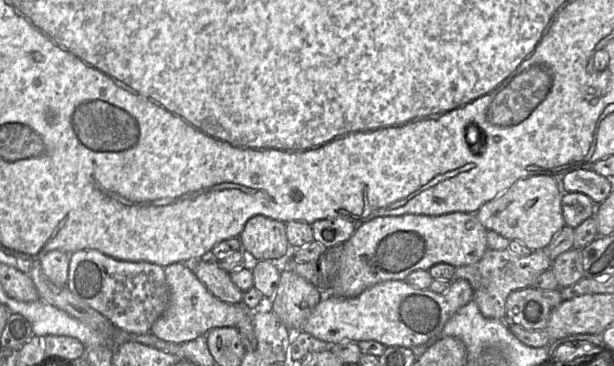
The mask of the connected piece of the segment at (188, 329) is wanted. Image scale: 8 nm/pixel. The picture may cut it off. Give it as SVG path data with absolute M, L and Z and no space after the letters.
M174 263L171 265L168 265L167 267L164 268L164 273L165 273L165 278L167 285L169 287L169 293L170 293L170 298L169 298L169 304L166 309L166 311L163 313L163 315L152 325L150 332L158 337L161 340L168 341L168 342L173 342L177 344L182 344L184 342L192 341L196 339L199 336L205 336L209 330L213 328L218 328L218 327L236 327L239 321L241 321L245 314L247 314L248 311L253 311L247 309L242 303L241 304L229 304L226 303L218 298L216 298L213 294L211 294L205 285L199 281L199 279L196 277L196 275L193 273L191 270L191 265L187 263Z

